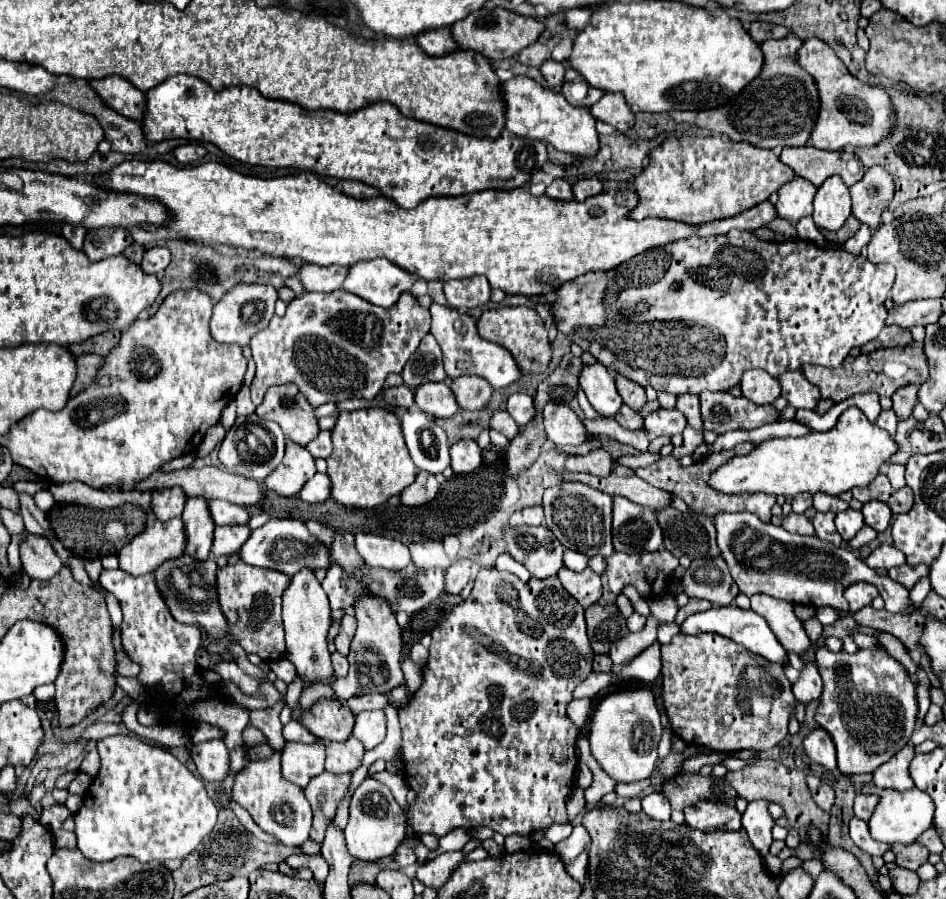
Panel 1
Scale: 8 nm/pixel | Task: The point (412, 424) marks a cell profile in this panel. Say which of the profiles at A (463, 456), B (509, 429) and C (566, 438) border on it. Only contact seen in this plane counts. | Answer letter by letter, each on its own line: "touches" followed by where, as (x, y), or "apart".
A: touches (449, 455)
B: apart
C: apart

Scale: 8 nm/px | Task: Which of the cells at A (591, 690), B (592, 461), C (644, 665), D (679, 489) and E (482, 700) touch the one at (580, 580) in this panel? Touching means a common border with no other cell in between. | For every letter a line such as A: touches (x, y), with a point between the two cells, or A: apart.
A: apart
B: apart
C: apart
D: apart
E: touches (570, 593)

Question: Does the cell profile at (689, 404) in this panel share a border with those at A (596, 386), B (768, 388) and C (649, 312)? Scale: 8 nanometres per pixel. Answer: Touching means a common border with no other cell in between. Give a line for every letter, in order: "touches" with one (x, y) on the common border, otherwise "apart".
A: apart
B: apart
C: touches (686, 393)

